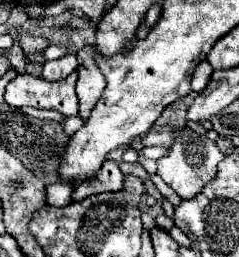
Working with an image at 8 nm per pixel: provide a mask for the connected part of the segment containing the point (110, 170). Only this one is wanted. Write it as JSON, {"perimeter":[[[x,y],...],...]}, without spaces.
{"perimeter":[[[106,161],[102,163],[98,175],[94,175],[88,185],[80,183],[74,191],[72,191],[72,201],[82,201],[90,195],[96,193],[104,193],[104,191],[120,191],[124,187],[124,175],[120,173],[118,165],[114,161]]]}

